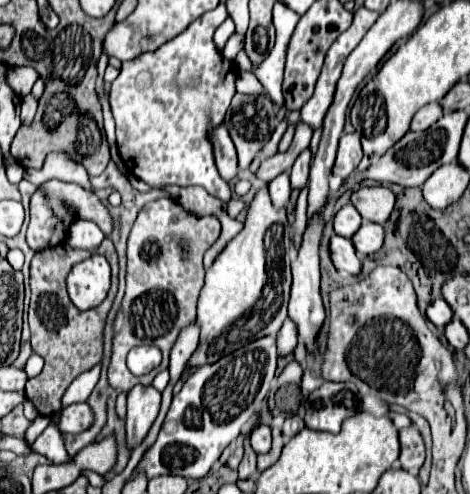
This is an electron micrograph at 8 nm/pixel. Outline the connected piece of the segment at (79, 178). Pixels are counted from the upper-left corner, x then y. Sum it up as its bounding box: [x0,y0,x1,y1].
[24,151,92,189]

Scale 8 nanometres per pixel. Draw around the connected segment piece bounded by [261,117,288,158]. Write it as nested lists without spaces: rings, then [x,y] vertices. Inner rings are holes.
[[[285,117],[275,128],[274,133],[272,133],[268,143],[266,143],[266,145],[264,145],[264,147],[261,149],[265,158],[270,158],[278,152],[278,143],[286,131],[287,126],[287,118]]]

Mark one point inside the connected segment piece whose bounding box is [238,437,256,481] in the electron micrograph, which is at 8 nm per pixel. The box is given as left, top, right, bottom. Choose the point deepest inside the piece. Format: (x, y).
(247, 468)

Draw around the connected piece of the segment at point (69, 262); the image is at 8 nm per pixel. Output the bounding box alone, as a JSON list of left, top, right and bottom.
[26,239,118,415]

